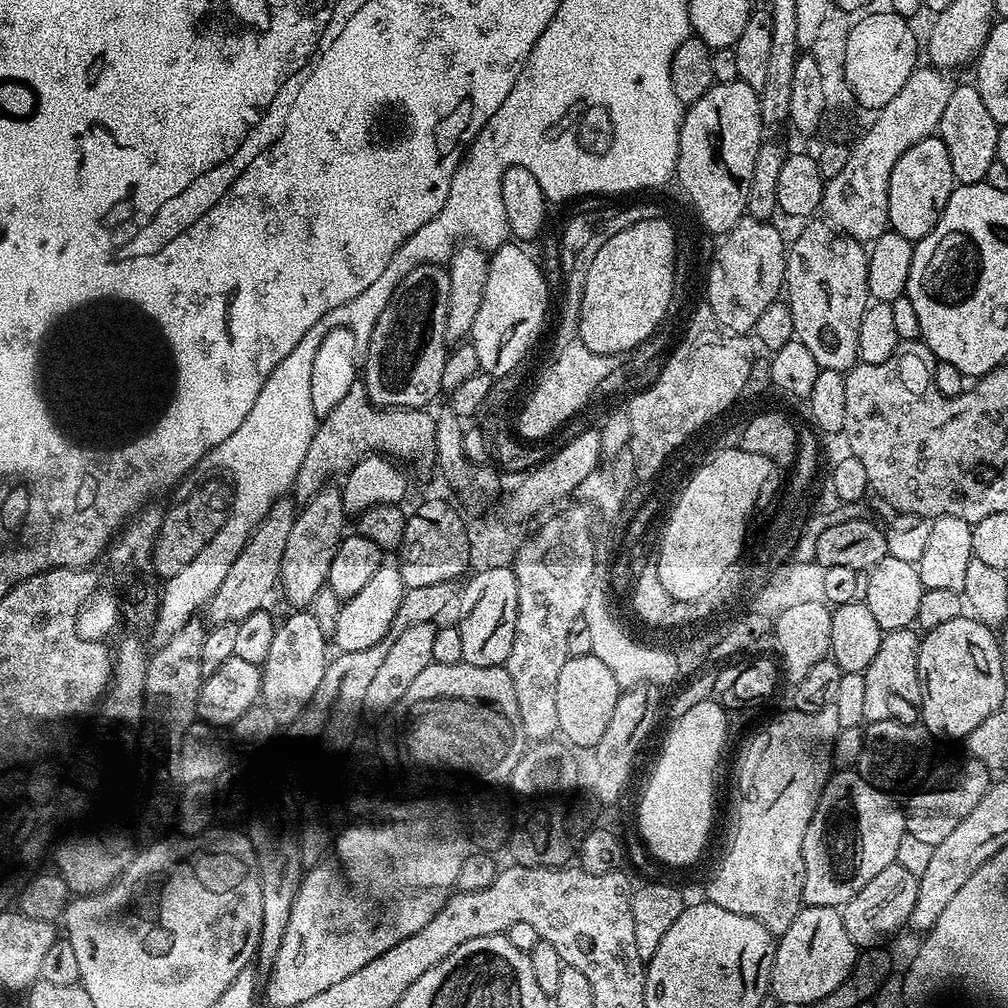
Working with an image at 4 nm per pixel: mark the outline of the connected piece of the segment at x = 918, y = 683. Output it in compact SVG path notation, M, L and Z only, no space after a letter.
M899 628L893 632L884 632L882 642L878 646L878 654L874 654L874 662L870 662L870 666L864 672L866 690L862 714L865 721L877 724L893 720L899 724L915 725L920 720L920 705L922 703L922 681L918 670L920 642L921 637L912 628Z

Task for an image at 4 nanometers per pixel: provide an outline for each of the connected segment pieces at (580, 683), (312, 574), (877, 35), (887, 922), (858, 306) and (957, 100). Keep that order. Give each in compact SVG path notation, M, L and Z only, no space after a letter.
M569 656L558 677L556 690L559 735L577 749L595 749L610 723L614 702L618 702L621 691L618 682L614 682L614 674L610 674L610 669L598 662L596 656Z
M325 486L306 501L297 511L294 526L290 526L290 534L286 538L286 554L282 554L278 588L281 593L284 591L285 598L296 610L307 609L314 594L327 585L330 562L334 562L336 548L346 532L342 494L339 487L332 487Z
M869 11L852 25L846 41L845 78L852 91L853 101L864 108L879 110L906 86L906 78L918 67L916 36L905 17L897 12Z
M896 863L886 866L875 878L870 878L850 902L842 905L842 915L846 934L856 944L857 949L879 948L887 945L887 940L901 927L907 925L910 914L914 910L914 902L918 898L918 882L920 878L910 874L903 866Z
M816 218L805 224L808 225L797 234L796 241L793 244L791 241L784 261L786 303L794 314L795 339L802 341L806 350L814 354L814 362L818 362L820 368L847 373L848 369L855 368L858 363L858 330L862 326L862 314L870 303L868 252L861 241L837 232L823 219Z
M957 83L950 94L950 102L946 102L946 110L940 119L938 135L946 142L946 150L950 154L950 167L954 169L957 184L979 184L987 181L990 166L996 161L998 138L1001 125L994 122L982 102L982 94L978 94L975 83Z

